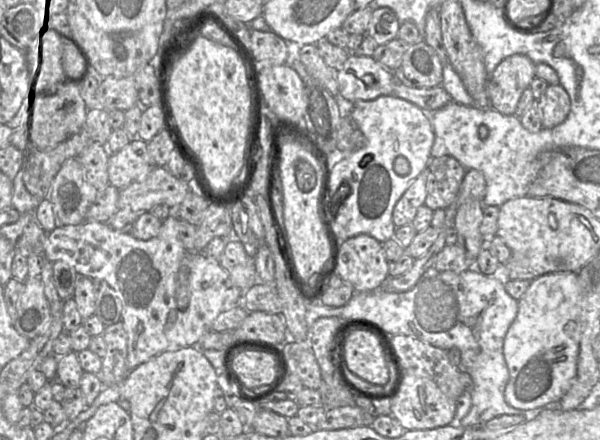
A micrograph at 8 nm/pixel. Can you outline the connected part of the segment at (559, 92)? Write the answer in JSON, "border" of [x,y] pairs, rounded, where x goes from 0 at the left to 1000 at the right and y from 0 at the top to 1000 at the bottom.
{"border":[[[915,191],[893,227],[893,257],[907,291],[922,291],[945,268],[950,255],[950,223],[935,193]]]}

